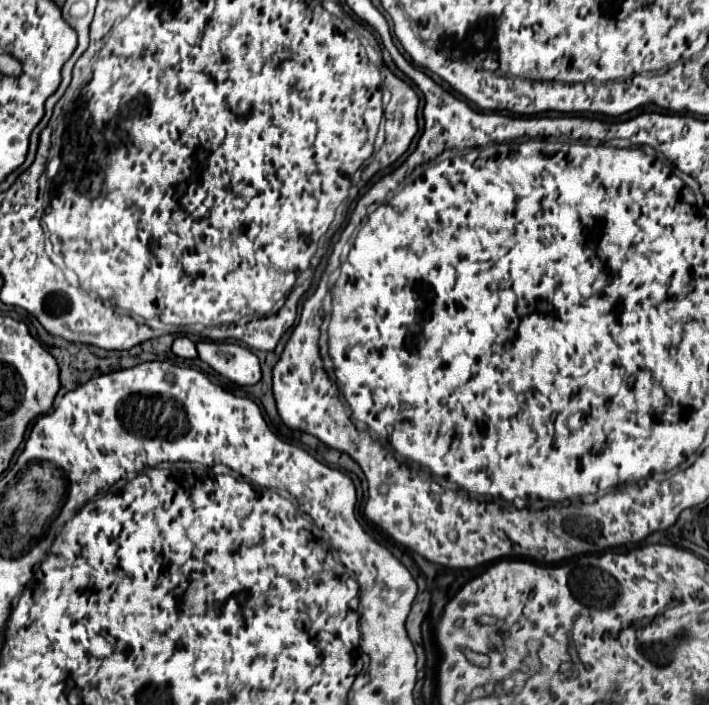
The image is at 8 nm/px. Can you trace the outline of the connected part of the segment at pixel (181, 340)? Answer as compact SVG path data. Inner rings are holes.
M187 336L175 338L175 342L173 342L173 354L181 356L181 358L195 358L197 350L195 350L193 340L189 340Z

